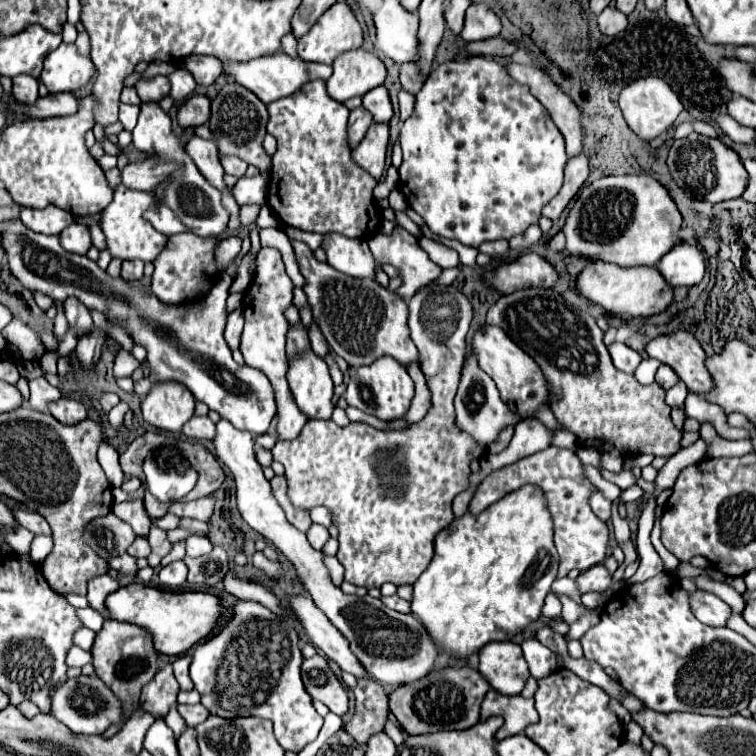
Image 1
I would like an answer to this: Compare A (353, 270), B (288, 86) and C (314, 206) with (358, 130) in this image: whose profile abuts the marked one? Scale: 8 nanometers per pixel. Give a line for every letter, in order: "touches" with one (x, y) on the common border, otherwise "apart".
A: apart
B: apart
C: touches (346, 132)

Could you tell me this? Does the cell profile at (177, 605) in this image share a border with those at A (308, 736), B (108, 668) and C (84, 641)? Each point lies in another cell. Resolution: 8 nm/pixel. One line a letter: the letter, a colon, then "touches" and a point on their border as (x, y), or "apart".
A: touches (204, 640)
B: touches (141, 626)
C: apart

